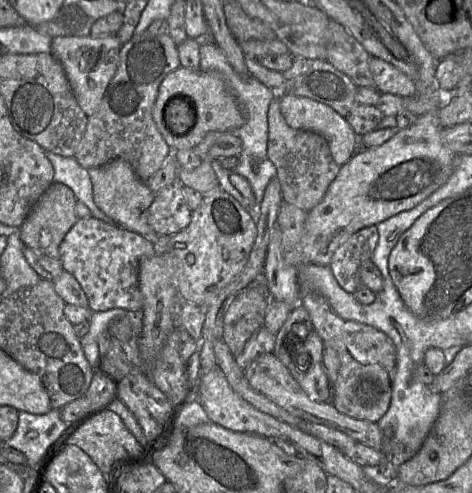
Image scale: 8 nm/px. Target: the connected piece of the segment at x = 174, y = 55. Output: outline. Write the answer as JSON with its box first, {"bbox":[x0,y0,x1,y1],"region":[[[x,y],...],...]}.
{"bbox":[75,33,180,182],"region":[[[168,33],[132,37],[120,51],[120,61],[97,111],[88,117],[83,138],[75,154],[77,162],[89,170],[114,159],[128,161],[136,175],[148,182],[170,154],[170,147],[153,120],[152,108],[162,80],[180,67],[177,46]]]}

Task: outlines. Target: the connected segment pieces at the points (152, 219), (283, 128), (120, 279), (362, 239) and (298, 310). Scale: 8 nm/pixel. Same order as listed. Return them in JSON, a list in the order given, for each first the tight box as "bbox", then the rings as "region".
[{"bbox":[147,181,191,235],"region":[[[175,181],[155,193],[147,222],[157,234],[174,235],[189,225],[191,216],[183,186]]]},{"bbox":[267,95,340,212],"region":[[[279,95],[271,101],[267,113],[267,155],[276,167],[283,202],[308,212],[322,200],[340,166],[334,161],[328,142],[322,135],[294,129],[286,123],[281,114]]]},{"bbox":[59,216,156,312],"region":[[[92,216],[78,219],[59,247],[63,269],[77,279],[92,312],[113,308],[141,310],[143,297],[139,288],[139,264],[141,260],[156,253],[156,245],[140,234]]]},{"bbox":[329,225,378,293],"region":[[[376,225],[353,233],[334,252],[329,268],[338,284],[348,293],[364,288],[359,276],[362,262],[370,260],[378,241]]]},{"bbox":[272,304,312,379],"region":[[[300,304],[293,307],[281,328],[276,333],[276,340],[272,353],[299,379],[303,373],[295,372],[296,361],[293,360],[291,346],[300,341],[312,328],[308,311]]]}]

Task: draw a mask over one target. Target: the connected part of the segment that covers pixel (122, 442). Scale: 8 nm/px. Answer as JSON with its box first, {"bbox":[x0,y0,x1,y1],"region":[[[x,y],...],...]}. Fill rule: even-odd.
{"bbox":[66,408,143,475],"region":[[[107,408],[84,419],[67,438],[66,443],[76,445],[87,453],[104,475],[117,460],[130,455],[138,455],[143,450],[143,446],[127,429],[122,418]]]}

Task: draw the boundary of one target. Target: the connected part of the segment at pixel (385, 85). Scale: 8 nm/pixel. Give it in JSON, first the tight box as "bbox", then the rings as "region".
{"bbox":[369,56,415,98],"region":[[[370,56],[369,68],[375,81],[376,90],[380,93],[389,93],[403,98],[412,97],[415,94],[414,82],[392,64]]]}

